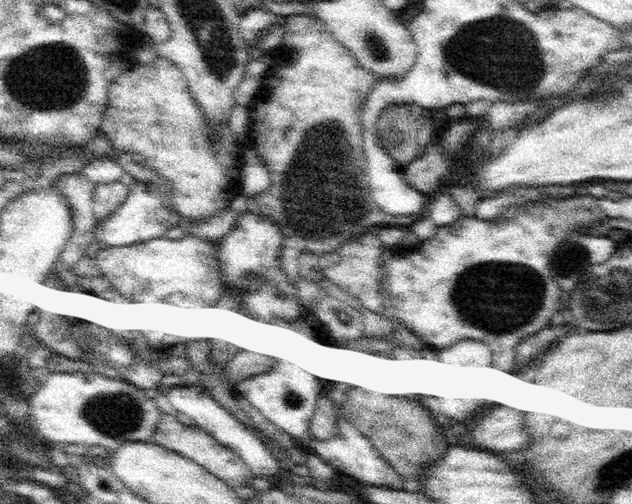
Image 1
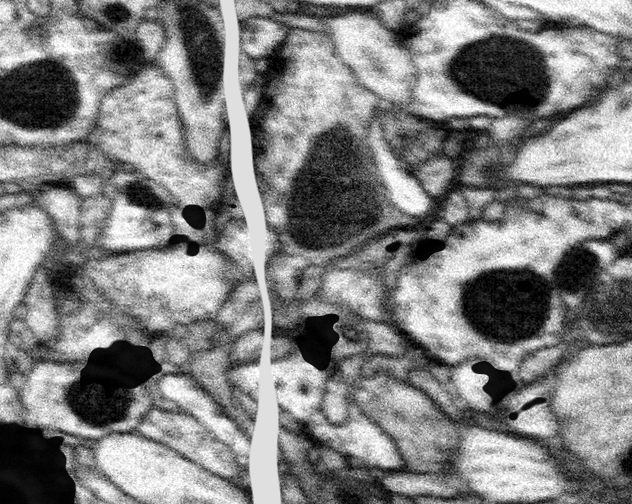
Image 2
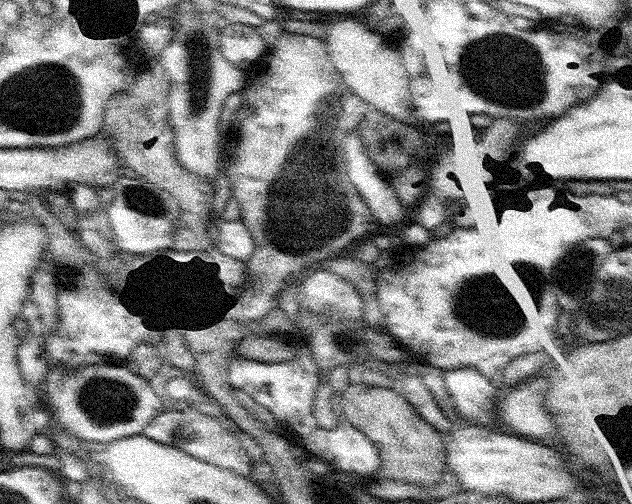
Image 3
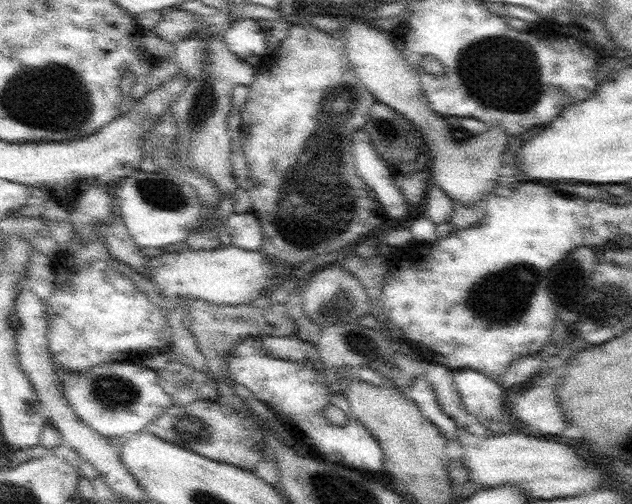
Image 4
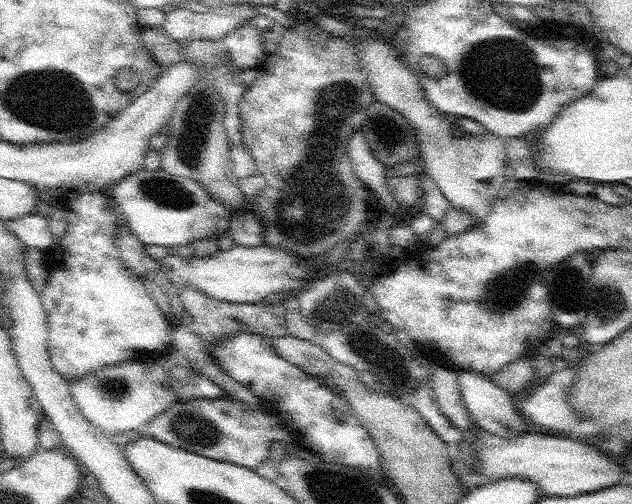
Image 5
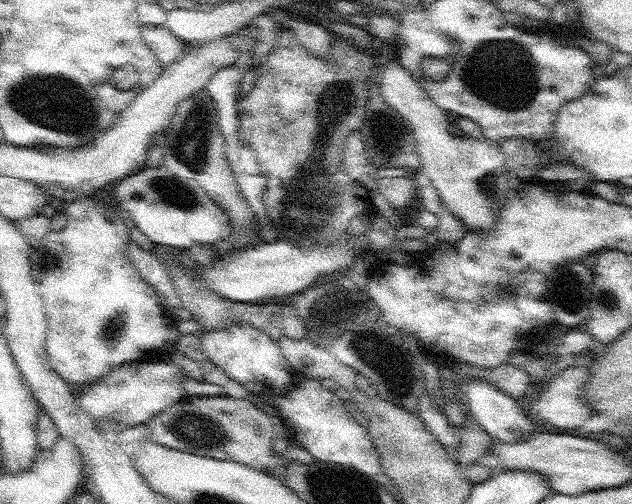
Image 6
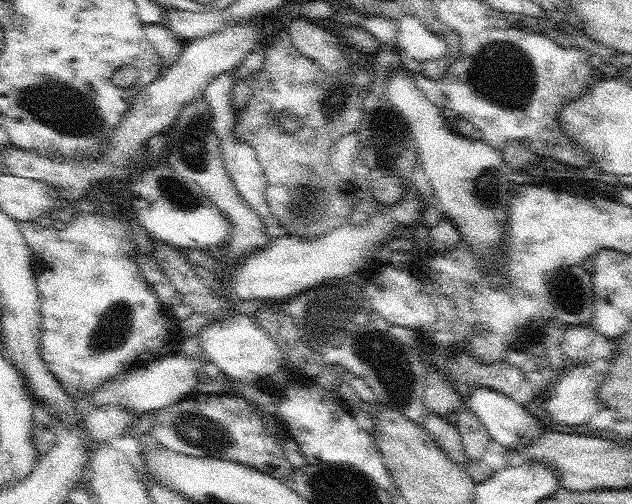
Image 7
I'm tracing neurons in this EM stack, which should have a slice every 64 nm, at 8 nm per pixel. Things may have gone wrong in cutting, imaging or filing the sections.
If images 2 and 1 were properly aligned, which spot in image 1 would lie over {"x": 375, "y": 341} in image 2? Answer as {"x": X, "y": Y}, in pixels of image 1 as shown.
{"x": 372, "y": 328}

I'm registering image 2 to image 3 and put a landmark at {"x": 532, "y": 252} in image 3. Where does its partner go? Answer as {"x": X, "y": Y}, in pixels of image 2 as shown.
{"x": 533, "y": 256}

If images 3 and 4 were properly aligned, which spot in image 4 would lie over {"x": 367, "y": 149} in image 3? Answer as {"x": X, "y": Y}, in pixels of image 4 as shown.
{"x": 377, "y": 144}

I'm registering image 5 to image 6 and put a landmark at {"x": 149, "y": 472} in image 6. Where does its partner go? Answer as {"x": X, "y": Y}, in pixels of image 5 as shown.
{"x": 149, "y": 472}

